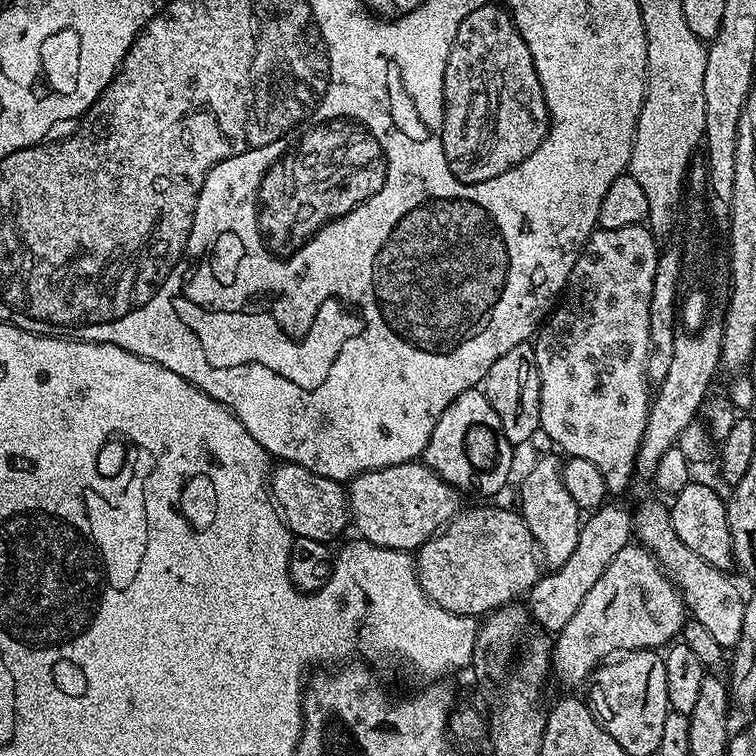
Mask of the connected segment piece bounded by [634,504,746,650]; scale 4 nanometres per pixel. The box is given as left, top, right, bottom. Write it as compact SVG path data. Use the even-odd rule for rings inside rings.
M644 504L634 512L634 536L637 541L664 569L664 575L675 584L680 596L684 599L685 609L691 619L711 634L725 650L735 649L742 634L742 614L744 613L745 593L728 577L729 573L722 568L710 566L690 546L686 546L674 534L672 513L660 504Z

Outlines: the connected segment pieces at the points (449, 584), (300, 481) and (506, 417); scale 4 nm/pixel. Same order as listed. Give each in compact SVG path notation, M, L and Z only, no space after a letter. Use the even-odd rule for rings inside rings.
M515 507L467 508L457 512L449 524L445 524L415 553L416 577L422 590L435 604L442 606L442 610L483 618L495 608L527 597L542 575L542 557L524 517Z
M277 463L270 472L270 495L293 537L332 542L344 527L349 527L348 493L345 485L322 474L314 474L314 470L306 470L306 466Z
M531 343L514 346L514 350L502 354L482 381L484 396L494 406L498 422L502 422L504 437L513 446L529 443L532 435L540 432L540 379L536 365L536 350Z

